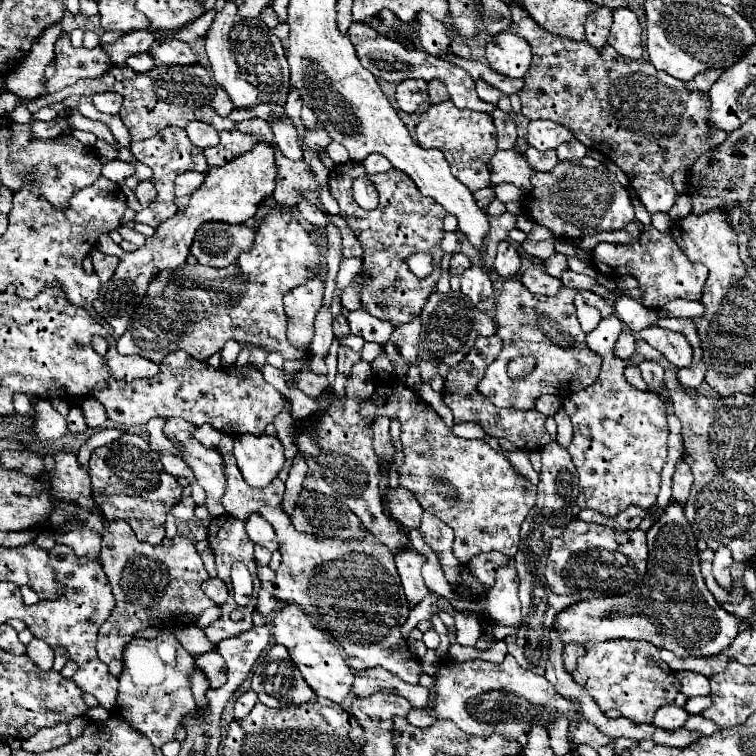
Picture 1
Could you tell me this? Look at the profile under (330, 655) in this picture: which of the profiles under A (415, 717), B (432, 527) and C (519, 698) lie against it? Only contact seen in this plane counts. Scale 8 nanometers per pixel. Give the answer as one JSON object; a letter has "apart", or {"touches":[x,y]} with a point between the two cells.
{"A":"apart","B":"apart","C":{"touches":[352,680]}}

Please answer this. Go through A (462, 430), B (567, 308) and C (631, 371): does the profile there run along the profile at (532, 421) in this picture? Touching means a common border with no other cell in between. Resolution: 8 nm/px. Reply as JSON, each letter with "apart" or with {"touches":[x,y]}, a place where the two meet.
{"A":{"touches":[473,422]},"B":{"touches":[482,378]},"C":"apart"}

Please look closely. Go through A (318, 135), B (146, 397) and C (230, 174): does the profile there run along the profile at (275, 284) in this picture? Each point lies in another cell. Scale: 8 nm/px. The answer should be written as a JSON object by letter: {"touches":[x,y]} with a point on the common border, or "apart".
{"A":"apart","B":{"touches":[186,353]},"C":{"touches":[145,293]}}

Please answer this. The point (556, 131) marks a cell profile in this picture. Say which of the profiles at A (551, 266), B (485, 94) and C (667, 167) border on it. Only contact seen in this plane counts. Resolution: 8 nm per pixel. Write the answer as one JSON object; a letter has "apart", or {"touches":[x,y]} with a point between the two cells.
{"A":"apart","B":"apart","C":{"touches":[560,125]}}

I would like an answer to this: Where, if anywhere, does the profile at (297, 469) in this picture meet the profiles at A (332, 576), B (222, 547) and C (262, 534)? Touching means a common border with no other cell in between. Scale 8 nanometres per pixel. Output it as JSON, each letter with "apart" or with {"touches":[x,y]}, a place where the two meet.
{"A":{"touches":[284,510]},"B":"apart","C":"apart"}

